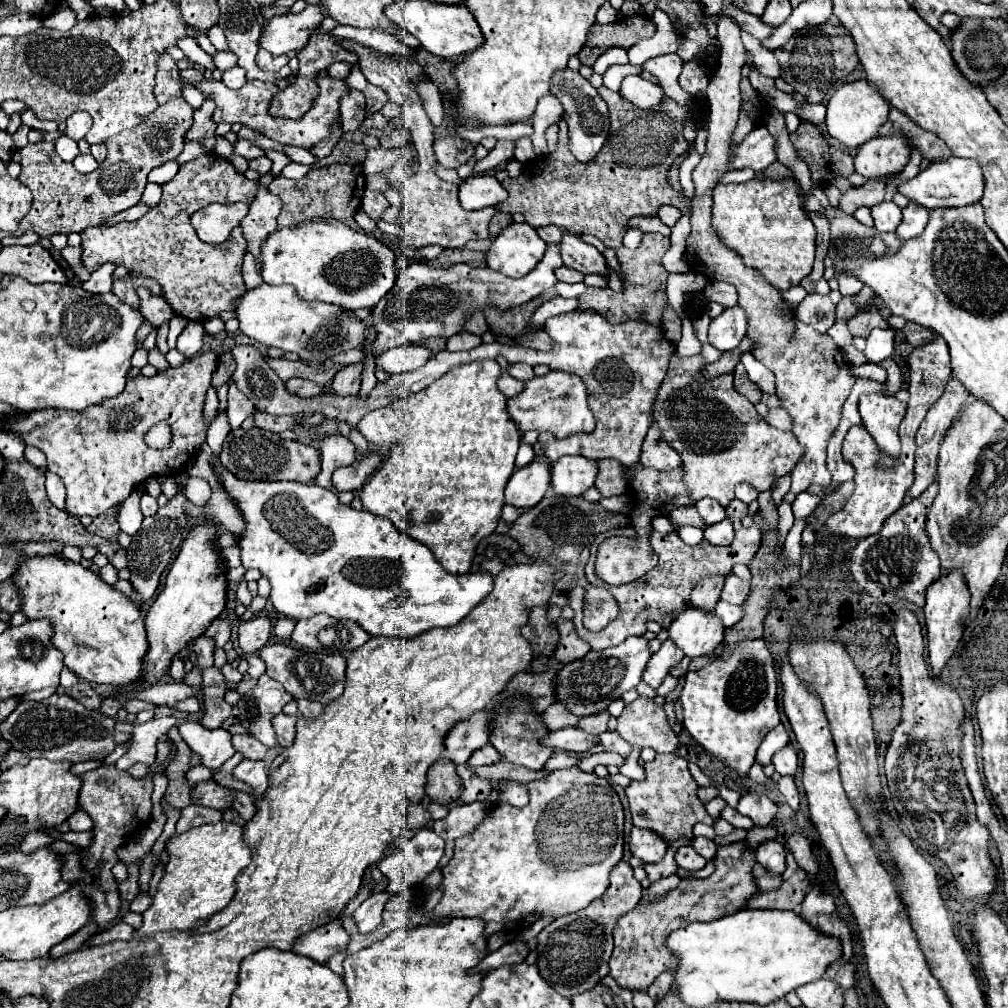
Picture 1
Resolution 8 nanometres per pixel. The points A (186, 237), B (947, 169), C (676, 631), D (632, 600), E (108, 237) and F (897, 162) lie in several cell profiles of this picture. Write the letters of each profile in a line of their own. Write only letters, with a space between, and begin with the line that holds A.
A E
B
C
D
F

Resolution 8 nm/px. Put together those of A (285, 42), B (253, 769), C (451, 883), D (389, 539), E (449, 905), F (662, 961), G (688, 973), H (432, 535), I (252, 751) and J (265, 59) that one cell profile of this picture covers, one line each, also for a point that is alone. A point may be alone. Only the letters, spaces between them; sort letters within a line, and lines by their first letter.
A
B
C E
D
F
G
H
I
J

